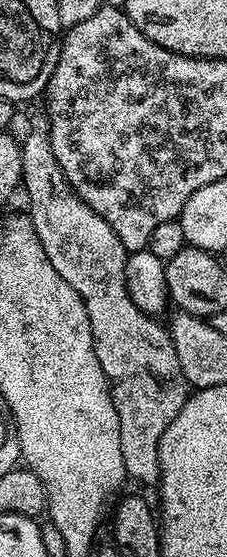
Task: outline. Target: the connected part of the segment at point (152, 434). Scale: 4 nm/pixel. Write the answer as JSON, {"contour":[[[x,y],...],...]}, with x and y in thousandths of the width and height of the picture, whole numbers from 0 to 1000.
{"contour":[[[198,210],[150,214],[132,221],[132,244],[93,251],[97,259],[97,325],[93,334],[115,336],[115,357],[132,363],[123,384],[141,404],[159,411],[159,425],[176,425],[176,440],[194,440],[194,454],[211,454],[211,469],[229,469],[229,483],[247,483],[247,490],[264,490],[264,497],[282,497],[282,504],[300,504],[300,512],[317,512],[317,519],[335,519],[335,526],[352,526],[352,533],[370,540],[370,548],[388,555],[388,583],[405,583],[405,612],[414,614],[414,632],[423,634],[423,648],[441,648],[441,662],[458,662],[458,677],[485,693],[485,711],[493,713],[493,727],[511,727],[511,749],[529,749],[529,813],[546,813],[546,842],[555,844],[559,862],[581,869],[612,867],[626,874],[692,876],[696,858],[705,856],[705,785],[722,785],[722,770],[740,770],[740,763],[758,763],[758,756],[775,756],[775,741],[793,741],[793,734],[811,734],[828,715],[828,689],[811,677],[811,662],[793,662],[793,648],[775,641],[775,619],[758,619],[758,605],[744,592],[727,585],[696,582],[700,575],[674,566],[643,566],[617,553],[599,551],[599,542],[581,540],[568,531],[564,519],[551,512],[551,472],[564,460],[551,440],[529,433],[529,425],[511,425],[511,418],[493,418],[493,404],[476,404],[476,397],[458,397],[458,390],[441,390],[441,382],[423,382],[405,375],[388,375],[388,368],[308,338],[308,329],[282,318],[282,311],[264,303],[264,296],[247,289],[247,275],[229,275],[229,260],[220,259],[220,215]]]}

